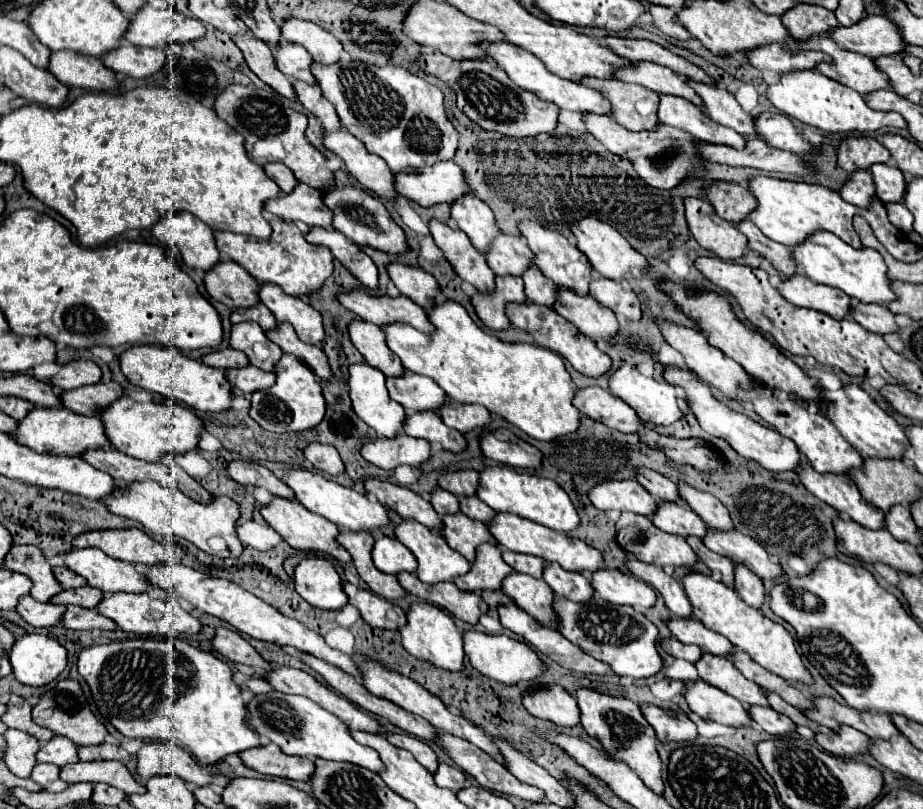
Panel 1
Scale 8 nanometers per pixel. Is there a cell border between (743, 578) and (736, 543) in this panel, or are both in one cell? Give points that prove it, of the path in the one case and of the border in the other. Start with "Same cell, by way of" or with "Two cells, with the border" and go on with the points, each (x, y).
Two cells, with the border (735, 565), (744, 565), (745, 567), (748, 567), (750, 570), (752, 570), (752, 572), (754, 572), (754, 574), (757, 574), (763, 581)

